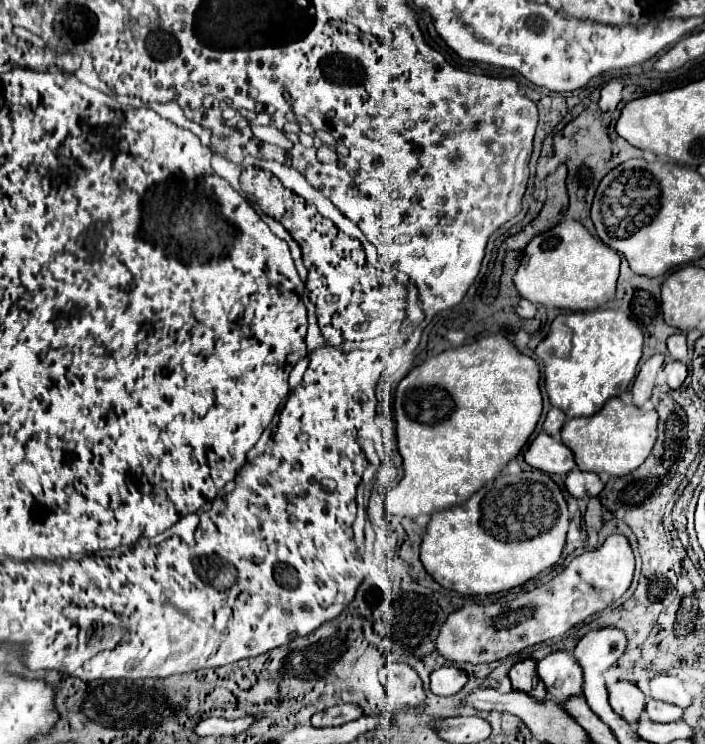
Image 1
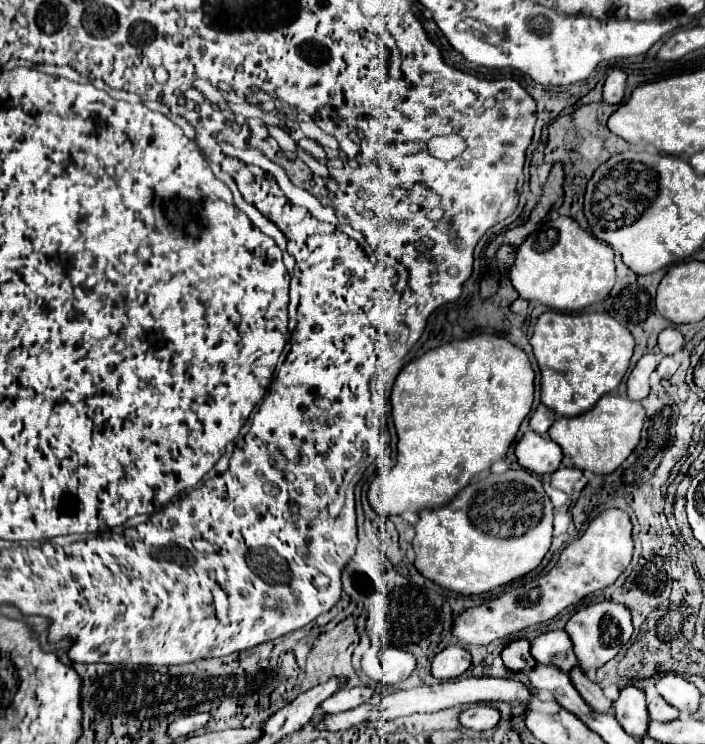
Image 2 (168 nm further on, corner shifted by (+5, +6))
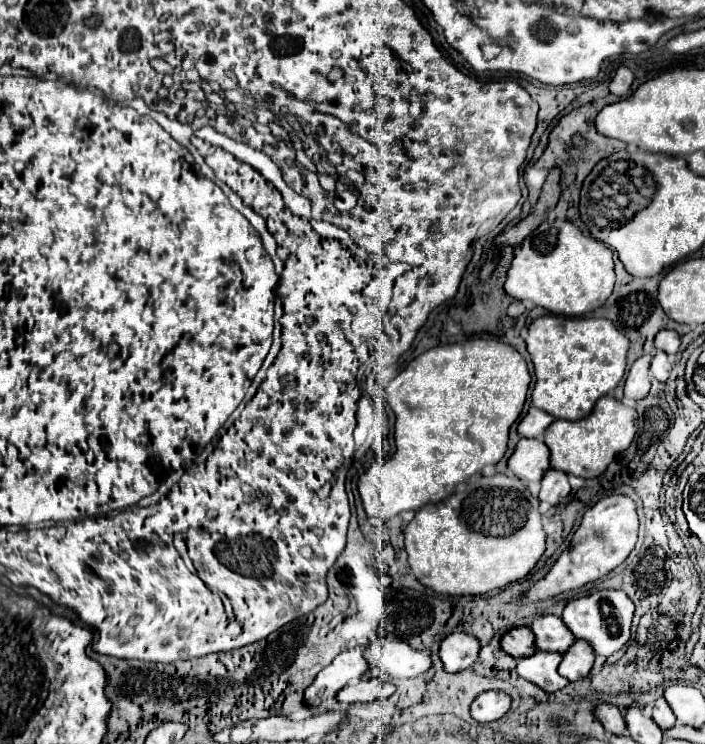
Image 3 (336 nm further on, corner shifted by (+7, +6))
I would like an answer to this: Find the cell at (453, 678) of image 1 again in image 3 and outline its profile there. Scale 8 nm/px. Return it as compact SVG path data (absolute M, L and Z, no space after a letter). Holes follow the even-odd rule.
M451 633L441 641L441 649L439 649L439 657L445 665L445 671L449 673L457 673L463 671L467 667L471 667L477 661L479 655L479 639L471 633Z

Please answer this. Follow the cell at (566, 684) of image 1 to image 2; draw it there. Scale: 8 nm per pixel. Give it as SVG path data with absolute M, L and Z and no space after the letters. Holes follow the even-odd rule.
M547 631L539 635L531 645L531 655L541 665L553 665L563 673L571 673L577 665L571 639L565 631Z

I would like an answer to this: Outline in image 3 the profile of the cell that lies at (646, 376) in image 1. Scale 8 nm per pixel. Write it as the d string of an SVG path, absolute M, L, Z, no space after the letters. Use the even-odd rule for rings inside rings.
M643 355L631 365L625 379L625 399L637 401L649 393L649 387L651 387L649 361L651 361L651 355Z

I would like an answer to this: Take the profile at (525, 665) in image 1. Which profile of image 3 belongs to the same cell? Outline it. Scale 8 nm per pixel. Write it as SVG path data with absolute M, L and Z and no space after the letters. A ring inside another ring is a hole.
M515 627L507 631L501 639L501 647L515 659L529 657L535 653L535 635L529 627Z

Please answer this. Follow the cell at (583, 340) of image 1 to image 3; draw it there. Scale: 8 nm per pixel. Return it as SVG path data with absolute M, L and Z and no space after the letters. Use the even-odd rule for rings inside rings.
M545 315L529 325L525 343L535 367L531 403L555 419L579 421L587 417L595 401L613 393L625 373L629 341L609 319Z

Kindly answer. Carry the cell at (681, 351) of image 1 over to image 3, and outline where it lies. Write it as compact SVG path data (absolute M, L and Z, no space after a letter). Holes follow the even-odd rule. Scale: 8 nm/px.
M661 329L655 337L655 347L659 351L665 351L667 355L675 355L677 349L681 345L681 337L677 331L671 331L671 329Z

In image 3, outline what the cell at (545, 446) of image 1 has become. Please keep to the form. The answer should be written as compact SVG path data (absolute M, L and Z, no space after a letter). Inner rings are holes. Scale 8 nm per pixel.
M519 439L513 455L507 461L509 471L521 481L541 481L549 469L549 449L537 439Z

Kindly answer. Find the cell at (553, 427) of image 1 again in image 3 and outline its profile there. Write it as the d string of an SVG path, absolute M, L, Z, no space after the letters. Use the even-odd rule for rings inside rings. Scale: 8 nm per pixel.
M531 407L527 411L527 415L521 419L517 431L521 437L533 437L533 439L541 439L545 429L553 423L553 417L545 411L539 411L535 407Z

